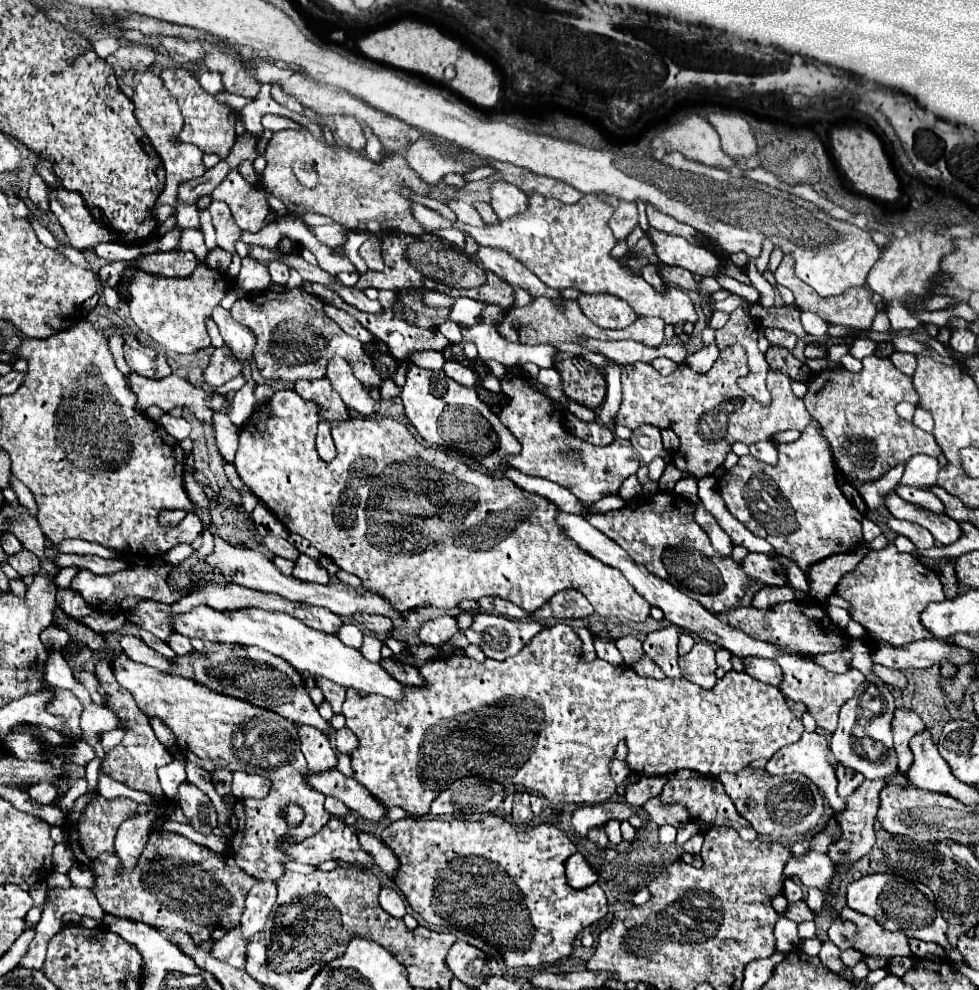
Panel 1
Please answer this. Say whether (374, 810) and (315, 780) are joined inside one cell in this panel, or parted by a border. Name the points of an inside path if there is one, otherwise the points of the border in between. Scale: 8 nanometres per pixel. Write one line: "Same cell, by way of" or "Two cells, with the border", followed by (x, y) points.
Same cell, by way of (336, 792)

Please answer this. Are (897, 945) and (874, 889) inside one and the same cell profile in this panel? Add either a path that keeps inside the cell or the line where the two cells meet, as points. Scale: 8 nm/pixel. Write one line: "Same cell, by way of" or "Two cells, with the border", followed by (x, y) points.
Two cells, with the border (846, 905), (855, 910), (855, 912), (876, 920), (885, 930), (904, 932), (908, 939)

